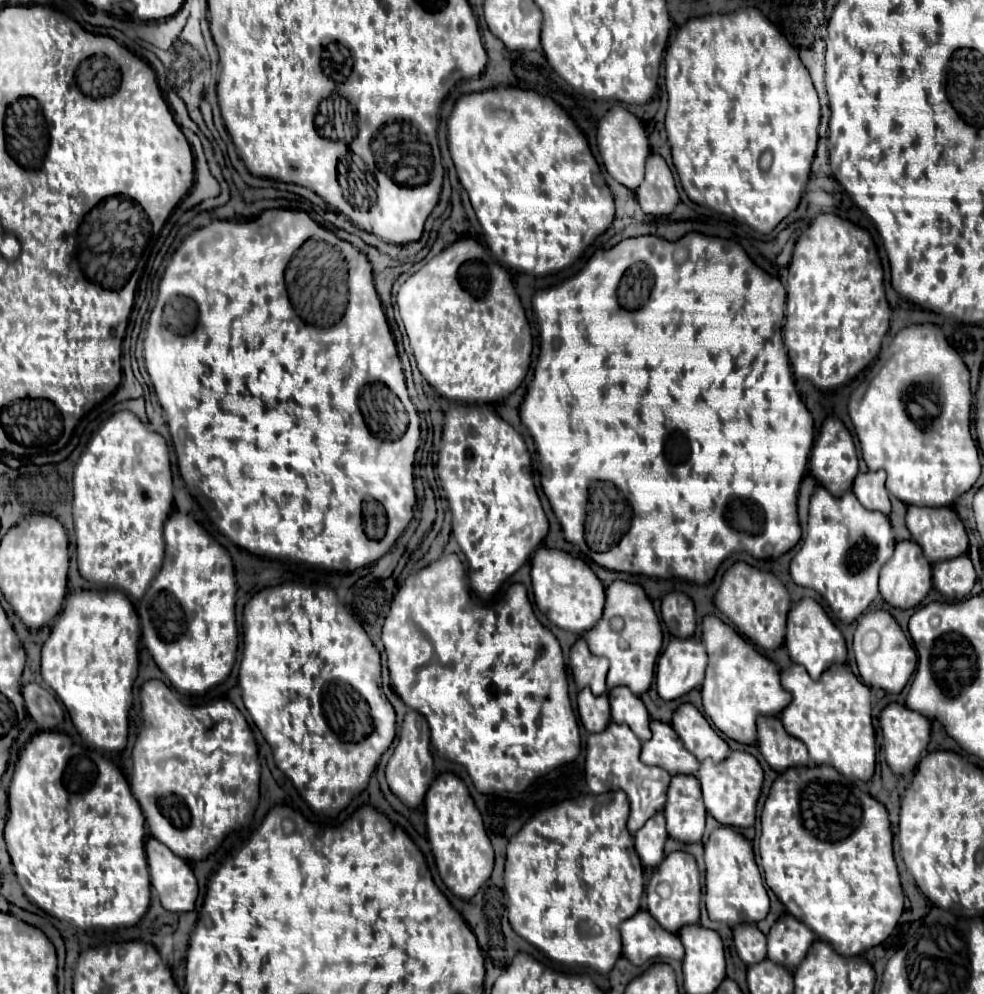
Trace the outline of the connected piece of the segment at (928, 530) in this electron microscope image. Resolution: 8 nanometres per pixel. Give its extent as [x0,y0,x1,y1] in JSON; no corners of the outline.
[906,505,968,563]

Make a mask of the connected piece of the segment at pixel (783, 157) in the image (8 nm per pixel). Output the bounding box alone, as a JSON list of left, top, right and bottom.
[664,7,820,235]

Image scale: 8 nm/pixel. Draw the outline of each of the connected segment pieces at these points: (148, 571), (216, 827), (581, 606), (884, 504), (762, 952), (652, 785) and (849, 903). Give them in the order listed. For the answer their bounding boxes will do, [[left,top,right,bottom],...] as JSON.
[[74,411,172,599],[132,679,260,861],[530,547,606,635],[852,471,890,515],[734,925,766,965],[586,723,670,835],[760,767,904,957]]

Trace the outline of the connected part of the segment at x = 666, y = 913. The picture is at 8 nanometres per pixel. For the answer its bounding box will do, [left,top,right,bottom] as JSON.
[646,851,700,933]

